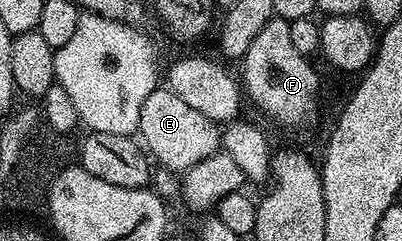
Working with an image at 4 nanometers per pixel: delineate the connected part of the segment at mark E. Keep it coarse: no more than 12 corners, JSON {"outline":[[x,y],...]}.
{"outline":[[168,88],[143,100],[137,129],[158,167],[218,153],[218,123]]}

